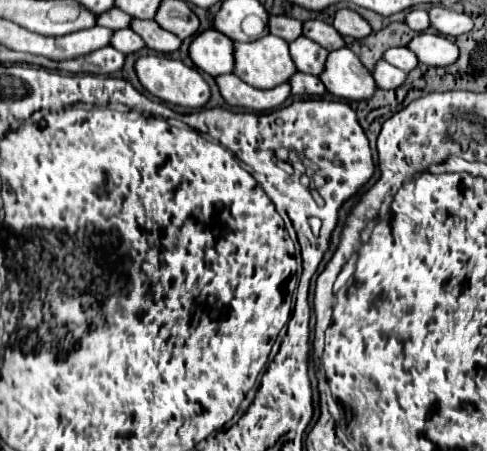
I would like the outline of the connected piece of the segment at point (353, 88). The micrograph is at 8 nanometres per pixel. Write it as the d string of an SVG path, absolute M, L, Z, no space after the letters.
M349 48L333 50L327 58L325 72L319 78L331 94L351 102L369 100L377 90L371 72Z

